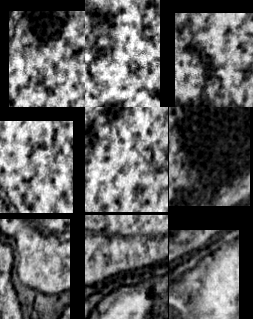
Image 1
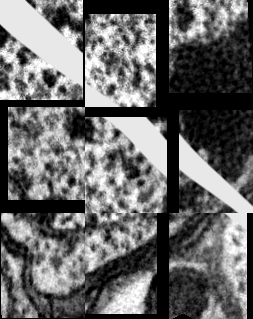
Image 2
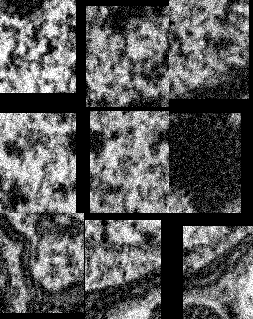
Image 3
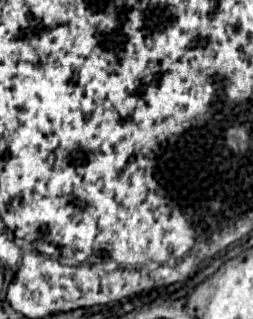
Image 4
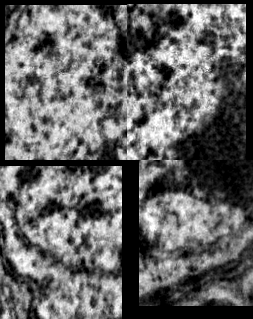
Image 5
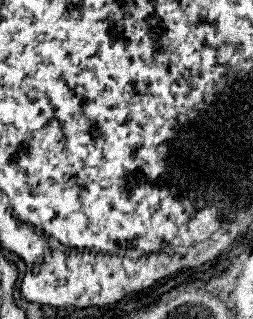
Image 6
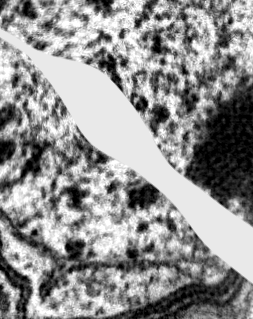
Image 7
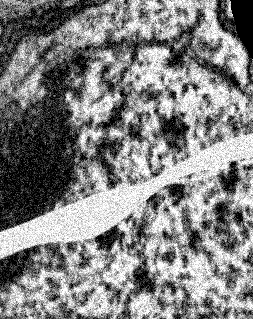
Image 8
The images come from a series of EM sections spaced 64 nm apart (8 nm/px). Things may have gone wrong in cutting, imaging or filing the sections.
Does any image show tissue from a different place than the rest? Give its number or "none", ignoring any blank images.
none

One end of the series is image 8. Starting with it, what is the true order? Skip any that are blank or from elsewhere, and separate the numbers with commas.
8, 7, 6, 5, 4, 3, 2, 1

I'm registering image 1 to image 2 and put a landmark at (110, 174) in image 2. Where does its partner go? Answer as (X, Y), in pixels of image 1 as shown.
(129, 168)

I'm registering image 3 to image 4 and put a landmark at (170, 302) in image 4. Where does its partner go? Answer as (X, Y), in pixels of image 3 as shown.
(205, 291)

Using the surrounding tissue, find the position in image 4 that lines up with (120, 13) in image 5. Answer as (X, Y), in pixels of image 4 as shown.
(103, 10)

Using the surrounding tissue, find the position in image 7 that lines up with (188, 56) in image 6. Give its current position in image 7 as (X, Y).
(213, 48)

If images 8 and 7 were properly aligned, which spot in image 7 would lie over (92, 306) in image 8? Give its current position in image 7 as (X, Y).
(209, 33)

